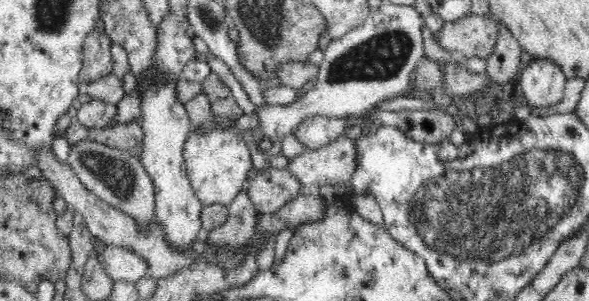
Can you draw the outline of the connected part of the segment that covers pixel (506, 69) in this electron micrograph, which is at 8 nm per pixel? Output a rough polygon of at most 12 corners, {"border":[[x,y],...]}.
{"border":[[506,27],[487,59],[487,77],[496,85],[519,74],[521,48]]}

